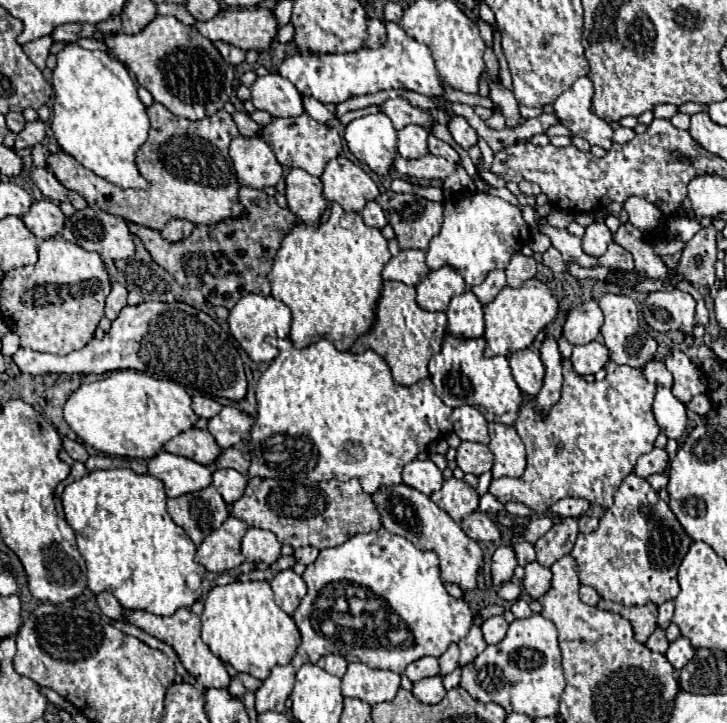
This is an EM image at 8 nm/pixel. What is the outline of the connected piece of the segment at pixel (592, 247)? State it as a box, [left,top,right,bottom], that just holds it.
[582,222,612,256]

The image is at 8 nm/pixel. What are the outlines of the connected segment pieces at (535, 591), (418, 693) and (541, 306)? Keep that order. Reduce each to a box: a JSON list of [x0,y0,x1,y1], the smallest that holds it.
[[524,560,552,600],[412,676,446,704],[484,278,558,356]]

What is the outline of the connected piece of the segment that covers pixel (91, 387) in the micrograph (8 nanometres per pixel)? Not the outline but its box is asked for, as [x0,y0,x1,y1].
[64,370,198,460]

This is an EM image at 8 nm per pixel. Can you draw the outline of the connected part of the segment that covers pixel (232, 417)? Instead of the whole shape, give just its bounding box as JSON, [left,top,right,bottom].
[208,404,254,448]

